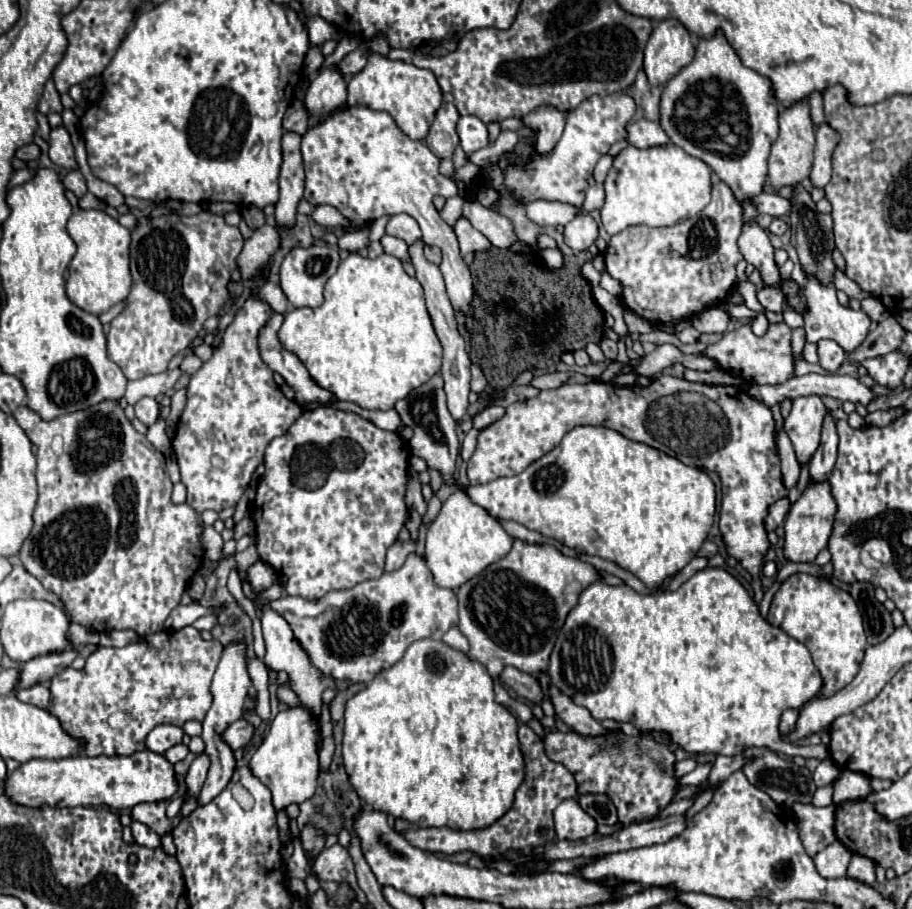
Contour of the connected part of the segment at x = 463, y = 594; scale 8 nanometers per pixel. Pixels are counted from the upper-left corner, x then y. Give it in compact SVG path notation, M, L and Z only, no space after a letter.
M515 538L505 558L493 562L477 578L471 578L459 588L459 630L471 646L467 658L487 668L494 680L496 702L507 705L522 722L534 718L532 710L526 702L508 698L507 690L499 681L501 670L515 666L527 674L543 672L571 606L575 606L579 594L591 582L599 580L603 578L591 564L565 556L551 544L527 544Z

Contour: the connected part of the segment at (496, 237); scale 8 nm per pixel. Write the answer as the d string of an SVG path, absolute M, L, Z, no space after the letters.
M477 200L465 202L461 216L467 218L481 234L485 234L495 248L507 250L515 240L519 240L513 232L513 224L505 216L481 206Z

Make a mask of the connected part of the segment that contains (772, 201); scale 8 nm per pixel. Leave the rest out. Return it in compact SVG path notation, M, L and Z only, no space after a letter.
M761 192L761 194L755 198L755 206L757 206L759 212L771 214L771 216L777 216L777 218L791 214L791 200L779 196L779 194Z

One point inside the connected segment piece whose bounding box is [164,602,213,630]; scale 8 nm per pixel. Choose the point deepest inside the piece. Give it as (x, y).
(182, 616)

